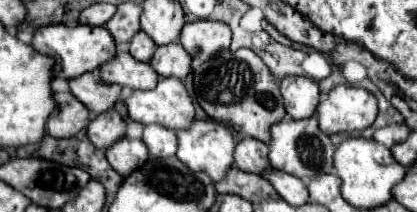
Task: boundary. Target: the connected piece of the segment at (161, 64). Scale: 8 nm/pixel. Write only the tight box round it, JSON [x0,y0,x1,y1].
[150,43,192,79]

